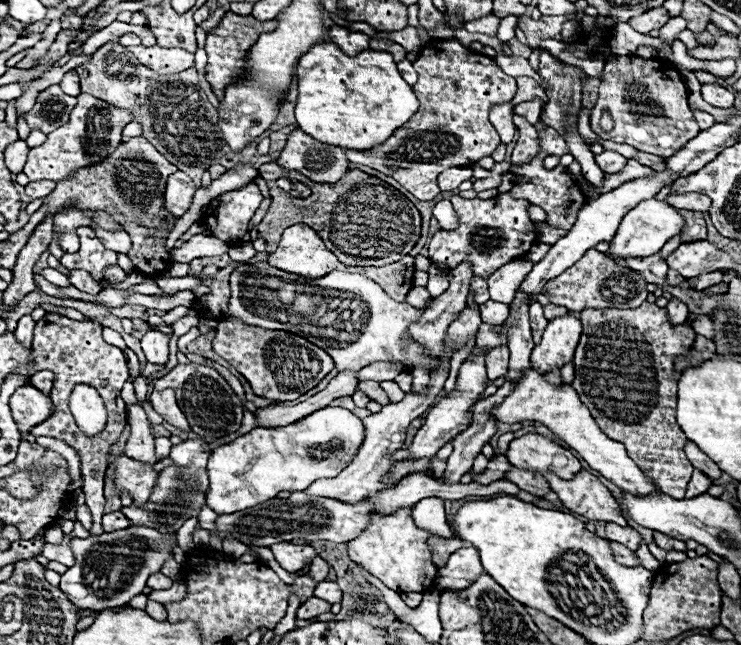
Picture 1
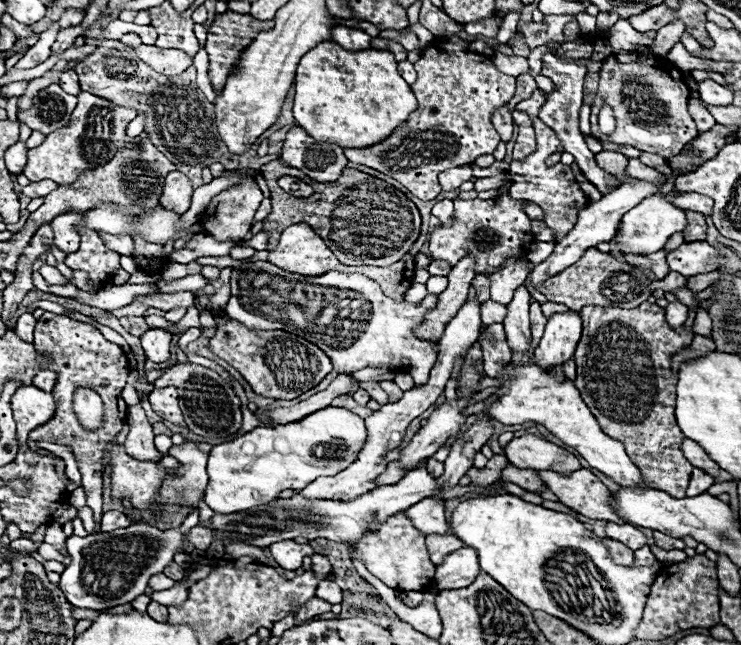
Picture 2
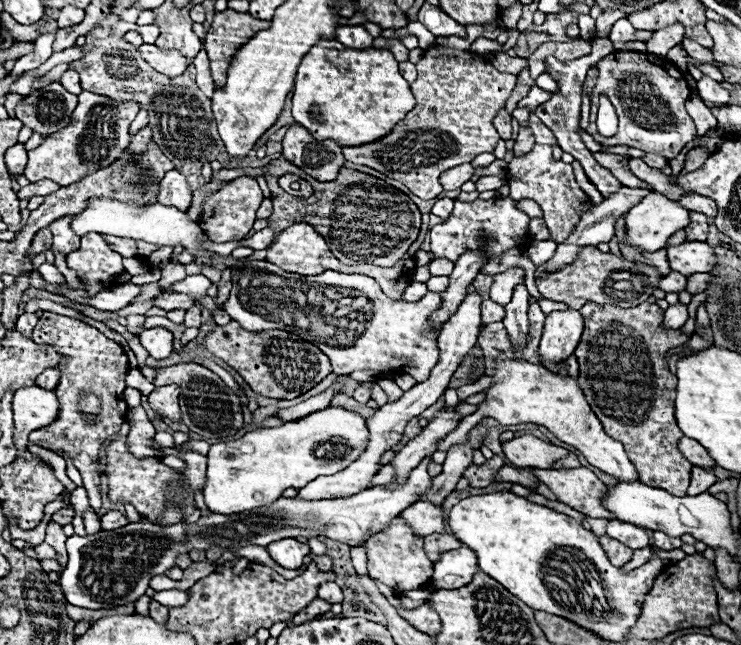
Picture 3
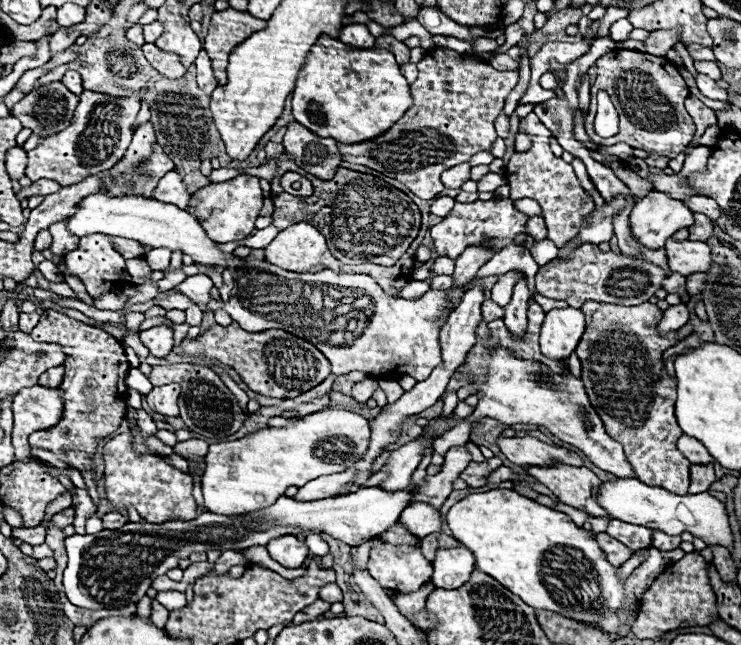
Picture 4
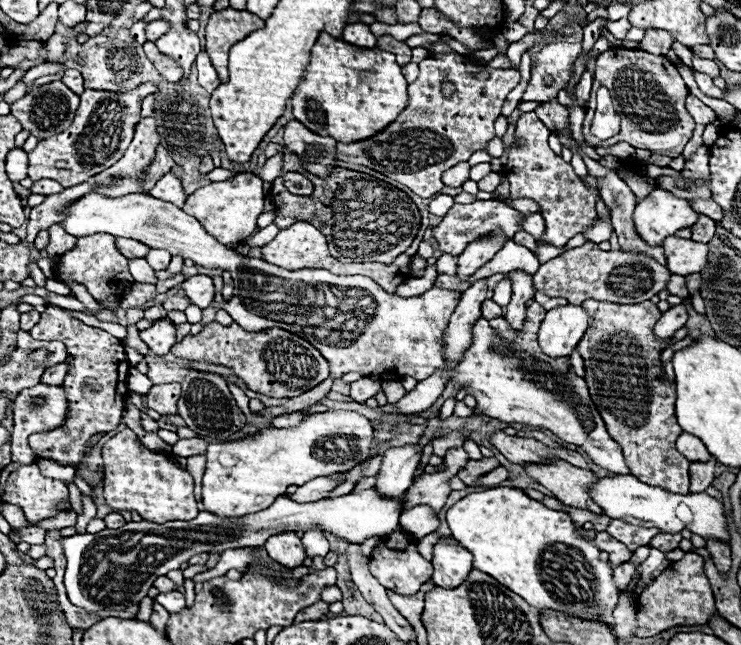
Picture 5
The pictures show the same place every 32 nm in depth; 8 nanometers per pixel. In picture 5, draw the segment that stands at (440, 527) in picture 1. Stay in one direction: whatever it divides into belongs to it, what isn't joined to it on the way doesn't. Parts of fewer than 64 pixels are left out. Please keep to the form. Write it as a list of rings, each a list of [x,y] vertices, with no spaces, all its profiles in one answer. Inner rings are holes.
[[[418,506],[400,514],[400,526],[414,538],[424,538],[438,528],[438,518],[426,506]]]

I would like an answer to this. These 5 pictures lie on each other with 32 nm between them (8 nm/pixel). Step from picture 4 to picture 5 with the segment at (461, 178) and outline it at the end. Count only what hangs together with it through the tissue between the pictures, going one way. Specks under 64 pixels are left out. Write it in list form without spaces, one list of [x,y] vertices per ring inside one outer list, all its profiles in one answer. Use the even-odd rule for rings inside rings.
[[[458,162],[456,166],[452,166],[450,170],[444,172],[442,180],[450,188],[460,188],[468,180],[468,172],[470,172],[470,164],[468,162]]]

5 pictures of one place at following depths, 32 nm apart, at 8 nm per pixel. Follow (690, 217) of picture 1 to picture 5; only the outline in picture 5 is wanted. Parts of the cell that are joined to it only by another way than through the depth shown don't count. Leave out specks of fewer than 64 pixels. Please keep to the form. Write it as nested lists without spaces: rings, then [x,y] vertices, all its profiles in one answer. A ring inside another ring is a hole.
[[[700,216],[700,220],[692,226],[692,240],[710,242],[716,236],[716,222],[708,216]]]

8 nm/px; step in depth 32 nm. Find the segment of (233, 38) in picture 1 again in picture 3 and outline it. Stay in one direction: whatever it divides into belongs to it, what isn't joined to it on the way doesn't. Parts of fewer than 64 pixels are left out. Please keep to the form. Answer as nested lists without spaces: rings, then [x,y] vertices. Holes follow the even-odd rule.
[[[228,8],[214,14],[212,26],[204,40],[204,50],[210,56],[210,70],[216,88],[226,84],[226,70],[236,48],[240,48],[246,40],[250,40],[250,36],[254,36],[254,32],[262,28],[268,28],[268,20],[252,18],[248,12],[242,14]]]

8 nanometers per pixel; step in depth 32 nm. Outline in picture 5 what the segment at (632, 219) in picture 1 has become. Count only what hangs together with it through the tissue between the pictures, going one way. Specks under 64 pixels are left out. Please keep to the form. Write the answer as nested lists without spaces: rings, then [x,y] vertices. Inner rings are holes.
[[[656,188],[634,210],[636,230],[650,246],[662,246],[662,240],[682,228],[694,226],[700,218],[688,200],[668,190]]]

